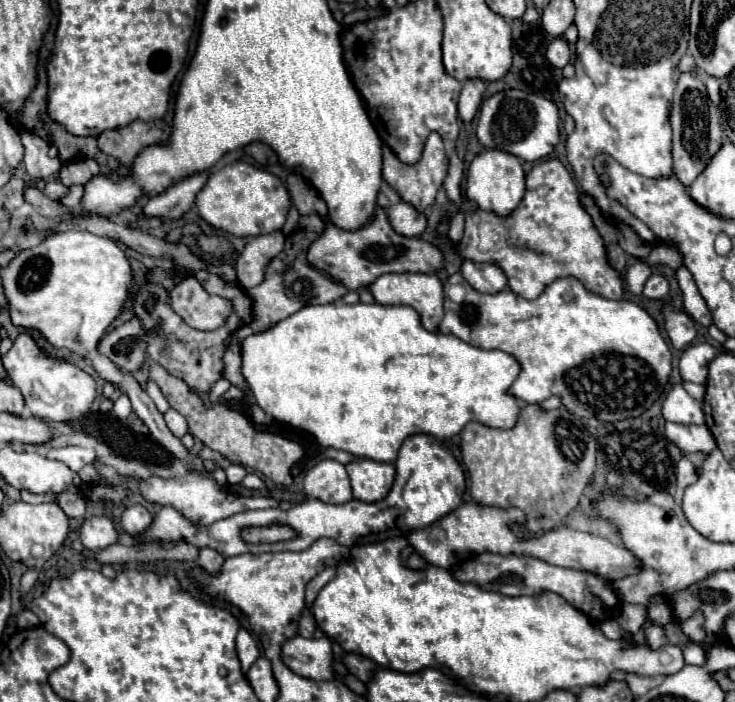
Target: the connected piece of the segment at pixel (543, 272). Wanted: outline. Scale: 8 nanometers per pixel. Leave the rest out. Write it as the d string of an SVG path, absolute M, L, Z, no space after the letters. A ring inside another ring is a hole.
M545 159L527 173L527 191L511 217L501 219L487 211L465 215L465 233L455 251L477 263L495 263L509 277L509 289L525 299L535 299L547 285L561 277L577 277L589 291L605 299L623 297L623 277L609 265L603 239L599 237L589 213L579 203L577 185L559 159ZM495 223L509 231L509 245L501 251L479 251L479 225Z

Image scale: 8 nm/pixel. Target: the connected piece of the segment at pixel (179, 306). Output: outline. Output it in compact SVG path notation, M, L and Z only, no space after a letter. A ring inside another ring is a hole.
M185 277L169 291L171 309L193 329L215 331L233 313L233 303L219 295L209 295L195 277Z

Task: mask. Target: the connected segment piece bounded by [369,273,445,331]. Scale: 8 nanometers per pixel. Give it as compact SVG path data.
M381 275L369 291L381 305L409 305L421 313L427 331L437 331L443 319L443 283L437 275Z

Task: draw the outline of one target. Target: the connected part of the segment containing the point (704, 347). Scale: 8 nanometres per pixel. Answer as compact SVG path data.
M701 343L701 345L691 345L683 351L681 361L679 361L679 373L683 377L683 381L691 381L691 383L705 383L705 373L707 373L707 365L709 361L719 353L719 349L711 347L709 343Z

